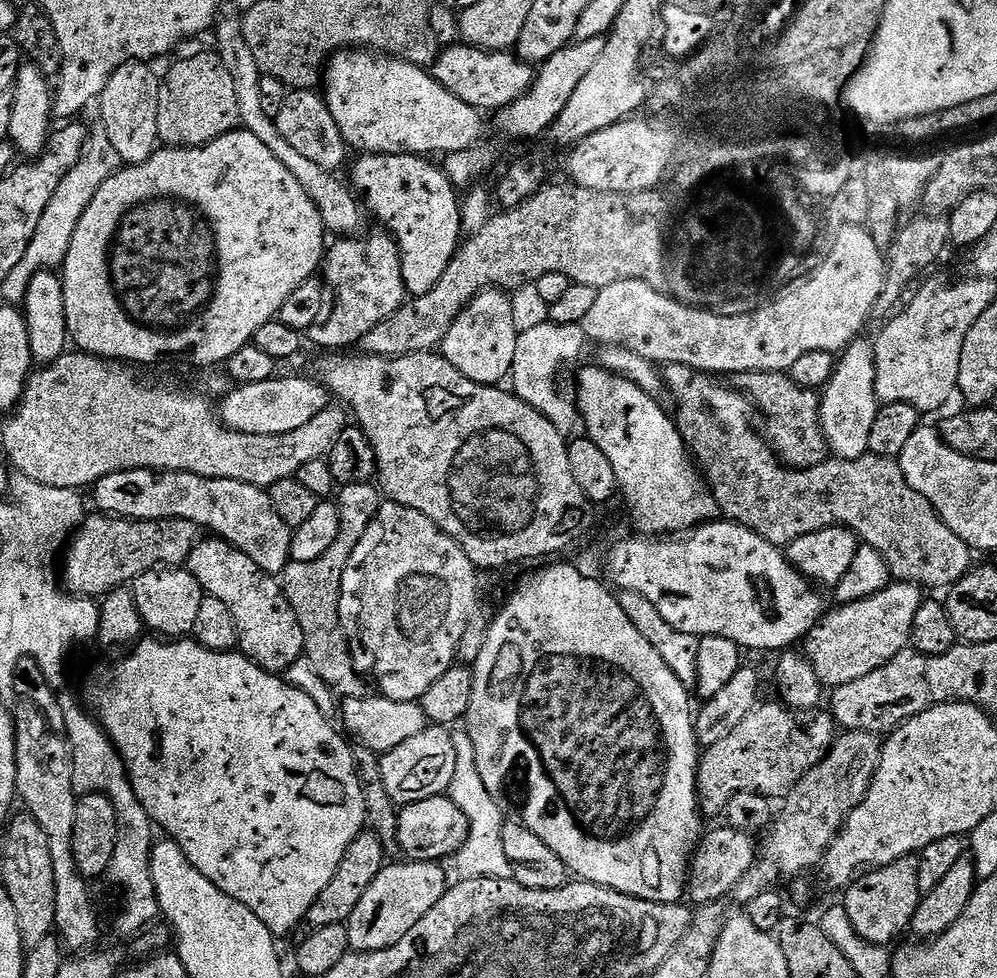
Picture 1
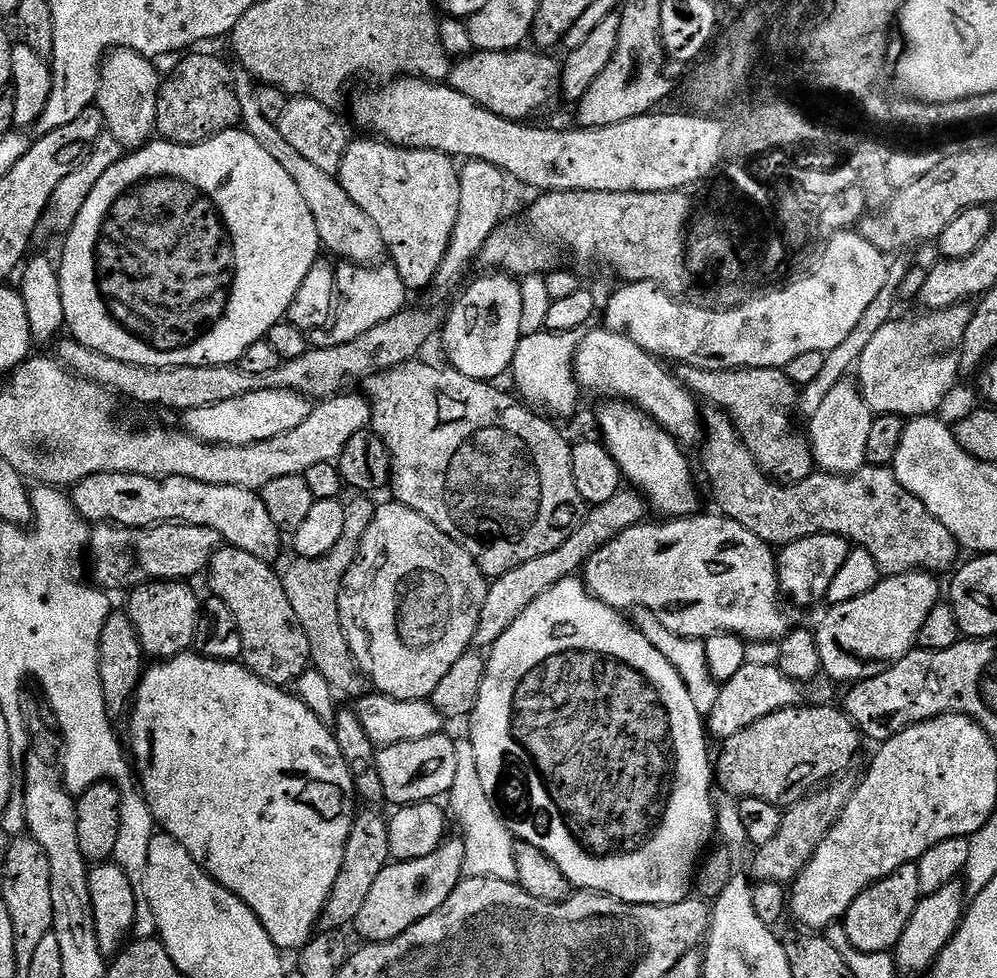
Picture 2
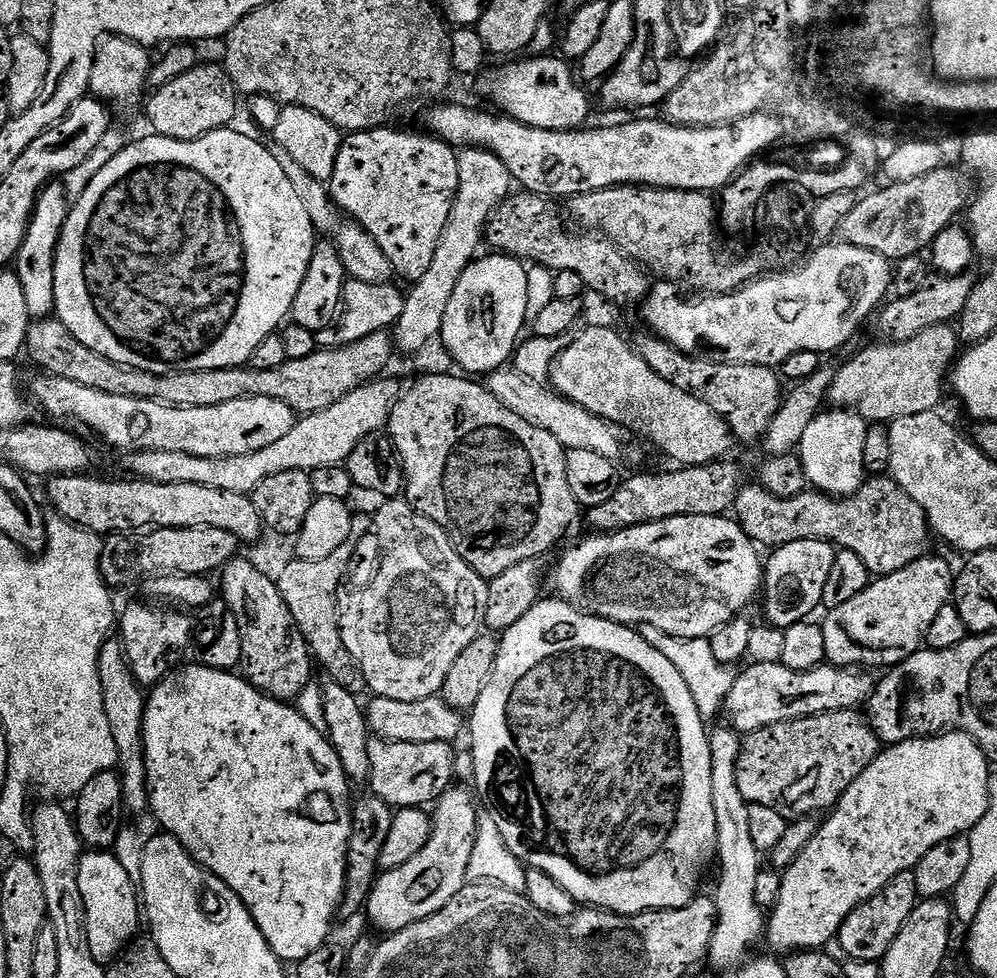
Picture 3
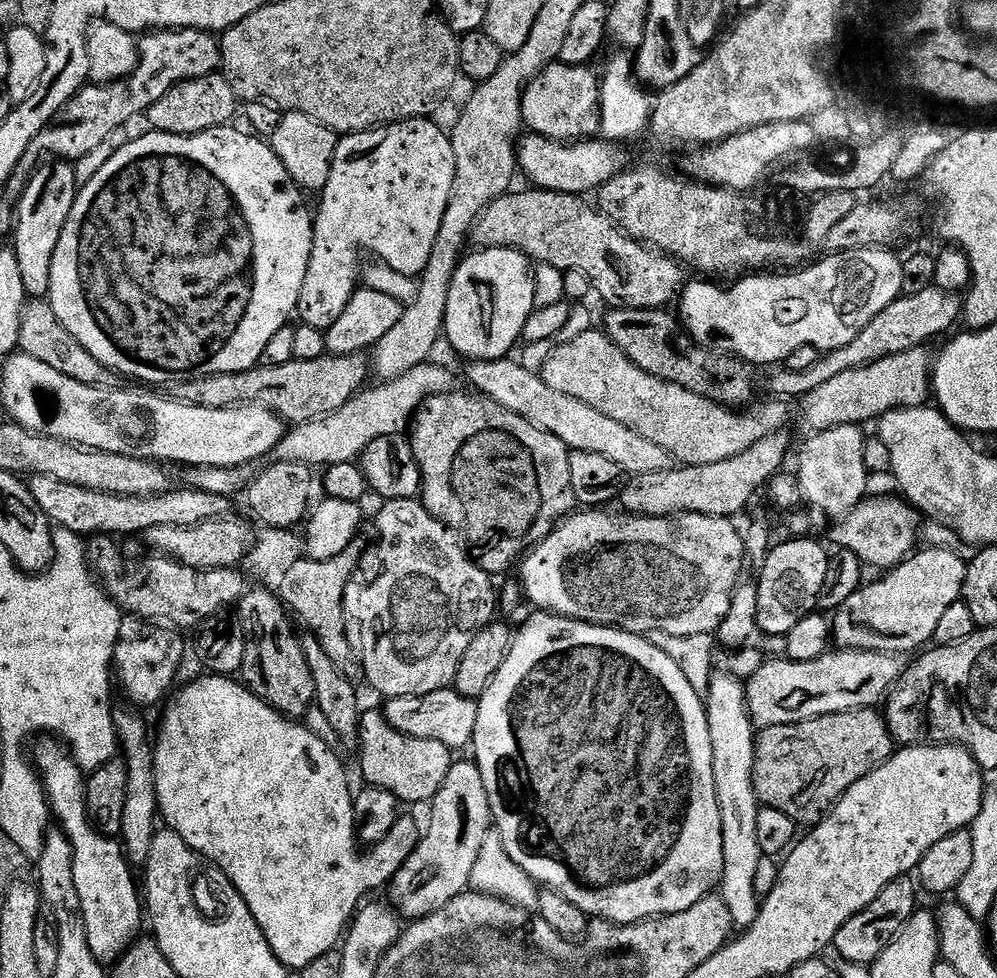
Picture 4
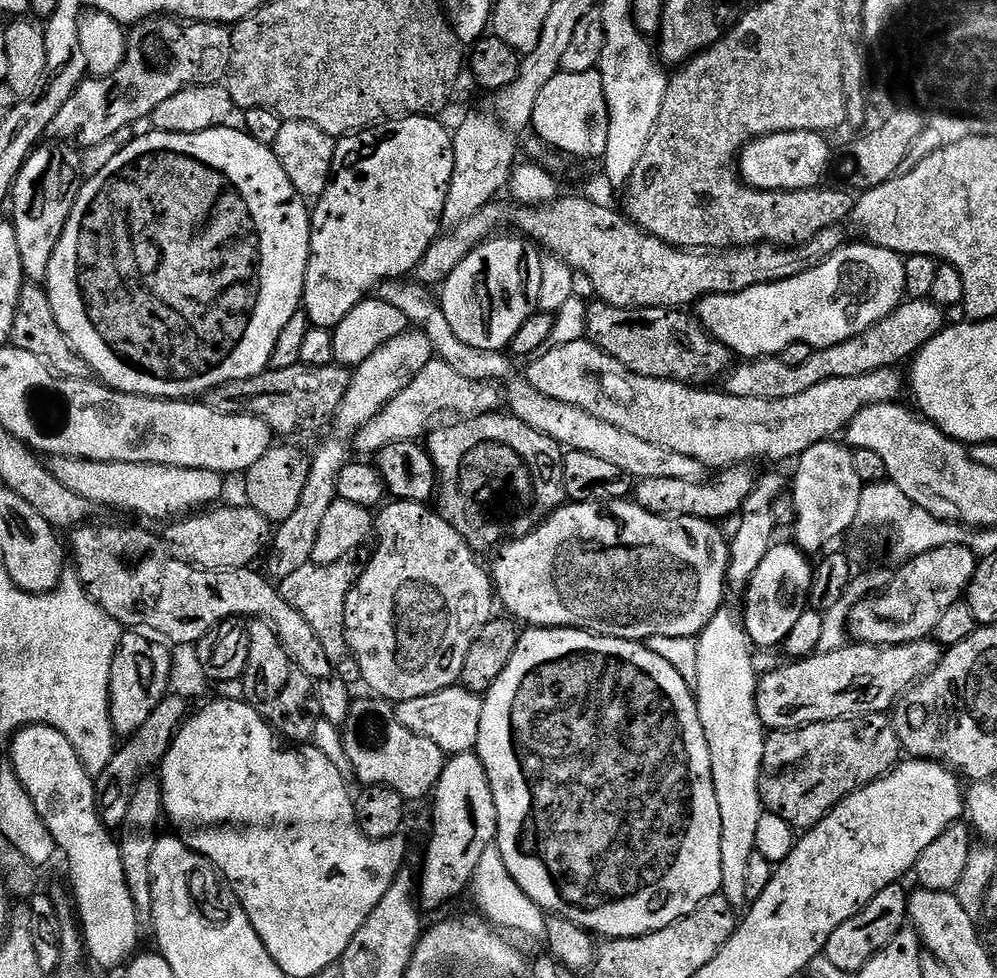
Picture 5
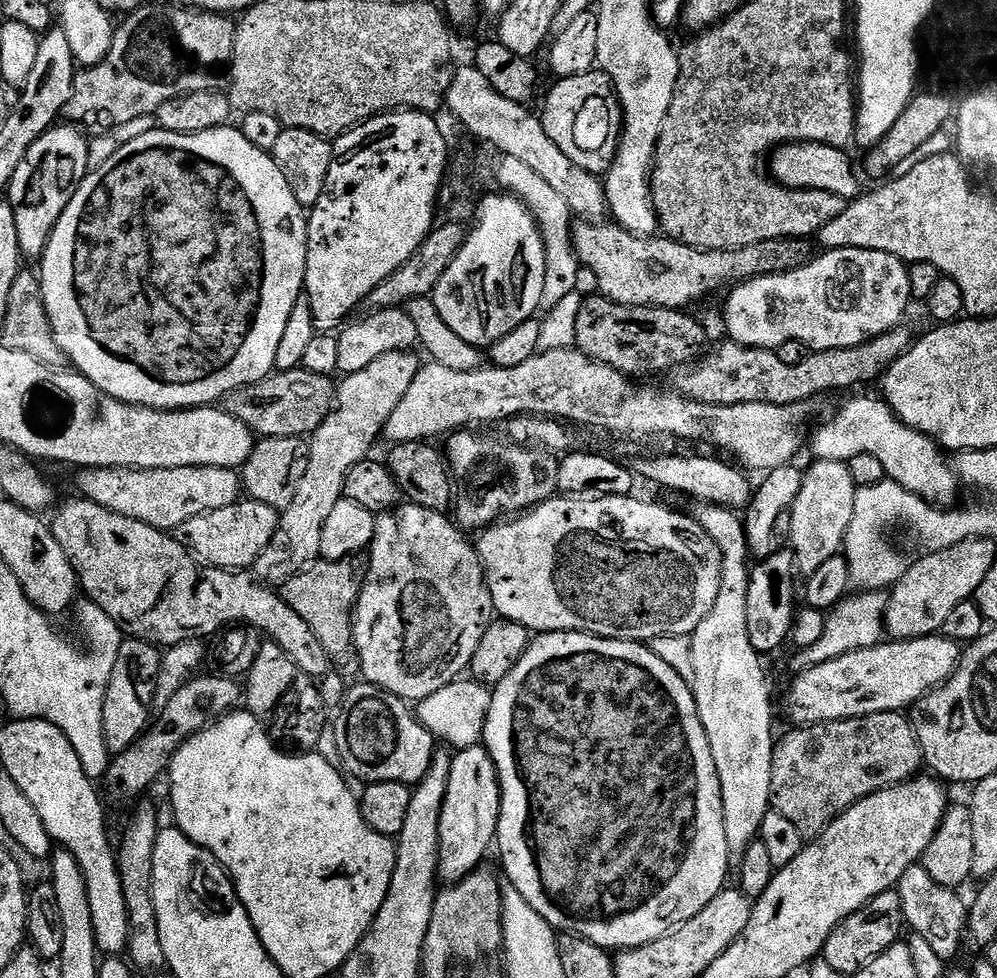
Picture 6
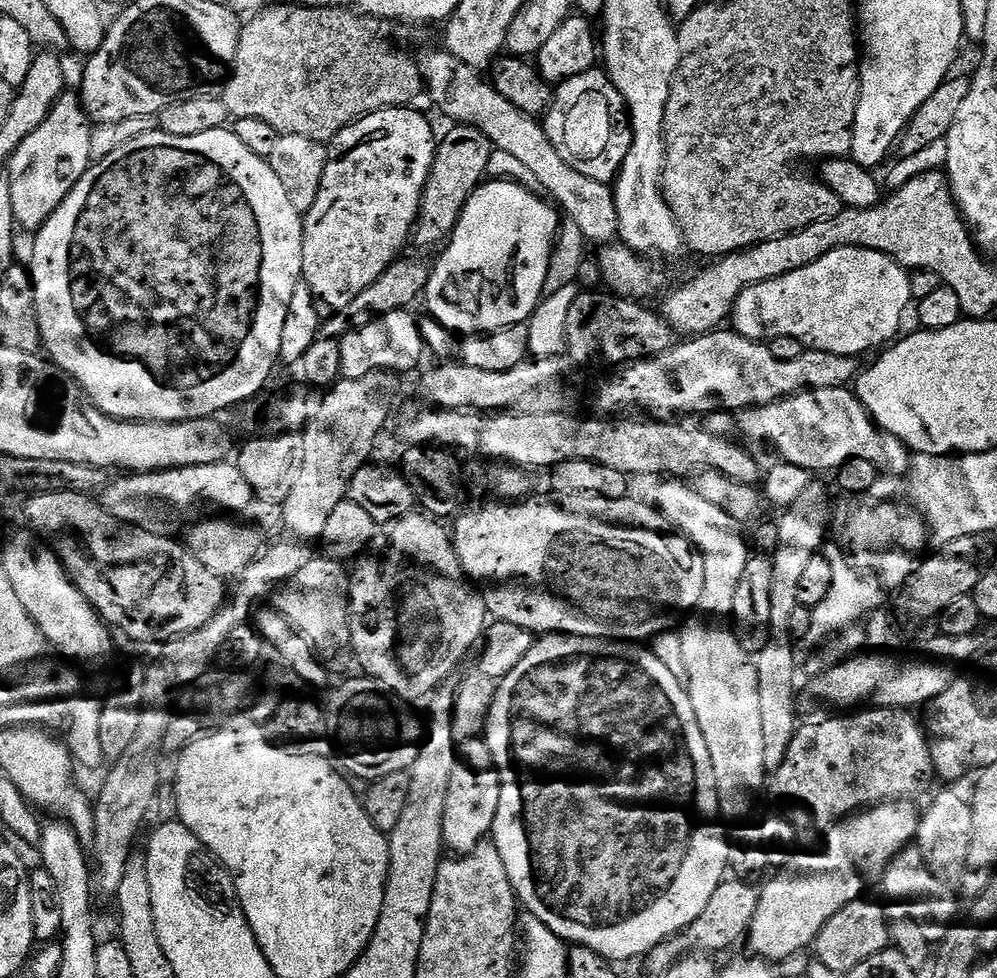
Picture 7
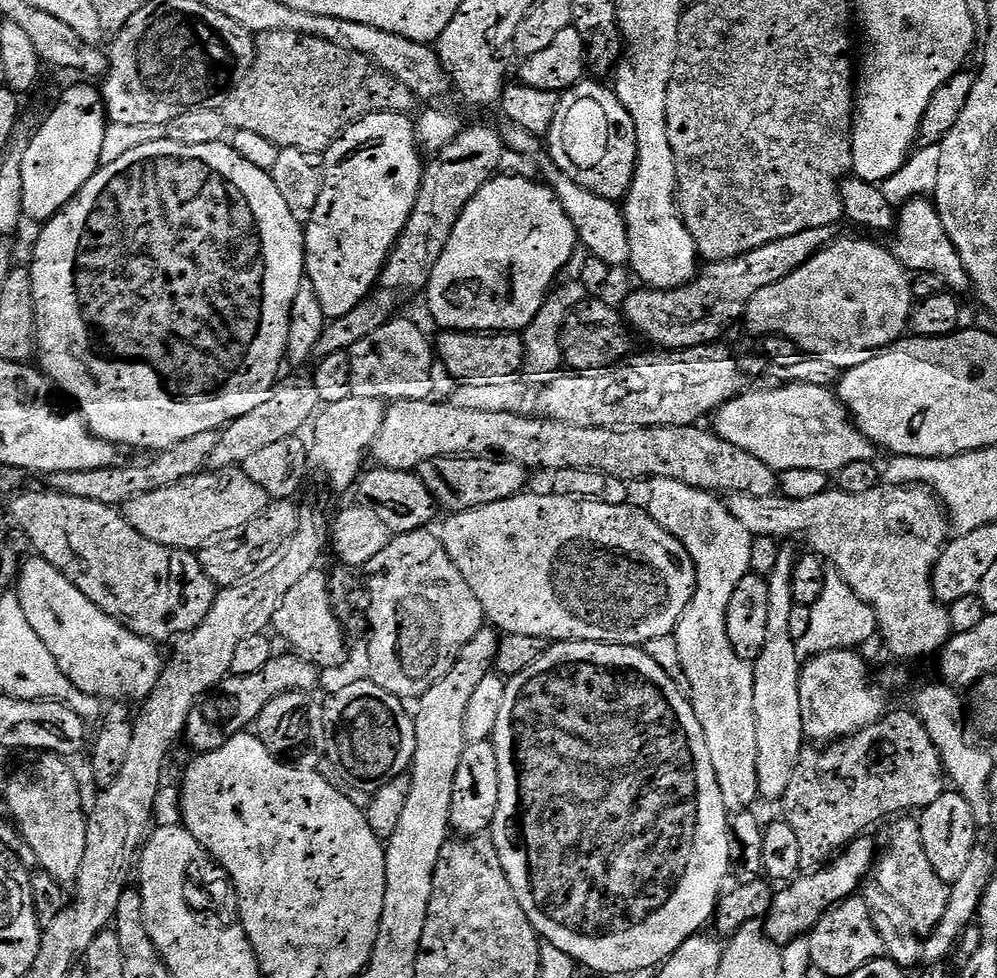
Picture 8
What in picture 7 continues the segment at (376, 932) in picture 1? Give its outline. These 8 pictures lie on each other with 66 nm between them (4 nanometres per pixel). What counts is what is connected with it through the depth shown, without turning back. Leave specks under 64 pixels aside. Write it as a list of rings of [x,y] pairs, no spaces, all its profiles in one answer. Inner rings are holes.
[[[475,738],[463,741],[458,748],[454,774],[450,774],[450,790],[446,794],[446,814],[442,830],[449,853],[463,854],[489,839],[498,814],[500,771],[496,768],[487,743]]]

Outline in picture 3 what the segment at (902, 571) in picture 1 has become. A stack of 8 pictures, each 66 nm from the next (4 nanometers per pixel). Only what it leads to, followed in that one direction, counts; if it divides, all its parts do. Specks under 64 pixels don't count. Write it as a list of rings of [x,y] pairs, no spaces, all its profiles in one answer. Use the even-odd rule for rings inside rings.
[[[884,474],[865,479],[864,484],[856,493],[843,498],[833,498],[817,490],[805,490],[794,498],[778,498],[770,494],[770,490],[763,488],[759,482],[745,483],[736,495],[734,519],[737,524],[742,525],[744,533],[753,542],[760,546],[765,544],[768,550],[781,548],[783,544],[790,542],[826,540],[837,549],[858,554],[858,558],[866,562],[868,573],[876,578],[894,574],[894,570],[902,570],[902,566],[910,566],[910,562],[921,560],[930,552],[928,548],[930,529],[922,506],[918,506],[918,502],[914,502],[914,498],[906,494],[906,490],[899,488],[895,480]]]

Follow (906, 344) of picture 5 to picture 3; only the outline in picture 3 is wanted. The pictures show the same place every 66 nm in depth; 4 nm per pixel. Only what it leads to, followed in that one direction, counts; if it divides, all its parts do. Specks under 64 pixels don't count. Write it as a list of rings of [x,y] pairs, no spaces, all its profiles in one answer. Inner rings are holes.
[[[930,274],[922,286],[910,297],[896,296],[889,299],[875,317],[875,320],[877,319],[876,328],[880,331],[879,339],[884,342],[891,341],[893,344],[901,344],[922,334],[922,330],[927,328],[933,328],[939,324],[951,325],[962,314],[976,285],[976,280],[970,277],[971,275],[968,274],[962,276]]]

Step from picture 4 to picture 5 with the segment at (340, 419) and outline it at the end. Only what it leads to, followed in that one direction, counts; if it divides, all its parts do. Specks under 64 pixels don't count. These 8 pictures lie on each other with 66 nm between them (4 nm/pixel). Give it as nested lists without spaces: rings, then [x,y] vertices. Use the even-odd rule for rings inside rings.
[[[434,358],[426,366],[422,366],[422,374],[402,390],[382,409],[370,422],[361,426],[354,437],[354,448],[361,457],[368,458],[380,452],[390,442],[419,441],[427,437],[437,426],[443,425],[449,418],[467,418],[469,416],[485,416],[497,411],[502,404],[502,392],[491,380],[476,382],[457,374],[446,362]]]

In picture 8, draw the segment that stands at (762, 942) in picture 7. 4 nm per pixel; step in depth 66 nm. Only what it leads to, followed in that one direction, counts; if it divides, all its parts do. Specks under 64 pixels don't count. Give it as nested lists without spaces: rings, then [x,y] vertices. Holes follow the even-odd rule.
[[[871,835],[857,836],[843,852],[828,861],[819,870],[811,874],[801,874],[787,886],[775,893],[772,898],[772,909],[766,917],[766,931],[768,938],[775,944],[785,946],[792,940],[807,937],[812,927],[820,921],[821,916],[832,911],[837,904],[855,896],[861,891],[865,883],[864,875],[873,871],[878,860],[878,848],[871,840]]]

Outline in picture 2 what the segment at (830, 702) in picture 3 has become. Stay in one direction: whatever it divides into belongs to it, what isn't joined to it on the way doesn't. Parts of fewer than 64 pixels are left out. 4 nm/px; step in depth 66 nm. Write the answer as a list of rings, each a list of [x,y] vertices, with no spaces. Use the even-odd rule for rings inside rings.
[[[749,662],[738,670],[728,681],[720,684],[718,702],[714,702],[714,710],[706,717],[706,732],[709,737],[717,736],[720,742],[730,739],[738,730],[746,730],[750,722],[758,722],[758,718],[766,718],[766,714],[774,714],[778,710],[798,708],[804,705],[826,704],[833,698],[833,685],[828,682],[812,682],[807,686],[790,681],[775,663],[755,664]]]

